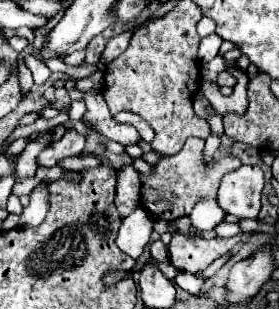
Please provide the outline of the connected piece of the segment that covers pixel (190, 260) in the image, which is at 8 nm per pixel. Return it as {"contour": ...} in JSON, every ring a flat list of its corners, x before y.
{"contour":[[174,234,172,242,168,246,170,250,170,262,184,270,184,272,200,272,206,266,210,266,216,258,228,254,238,242,242,240,242,234,234,238,200,238,200,236,180,236]]}

